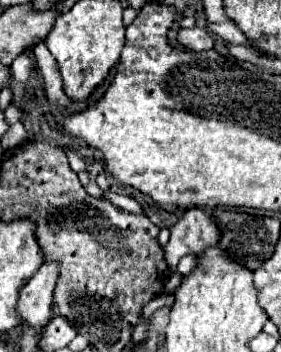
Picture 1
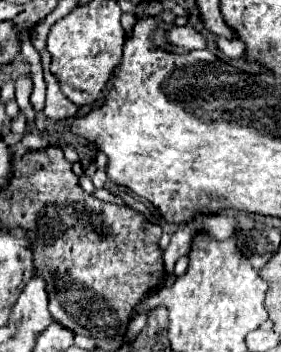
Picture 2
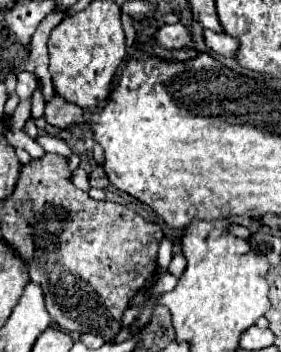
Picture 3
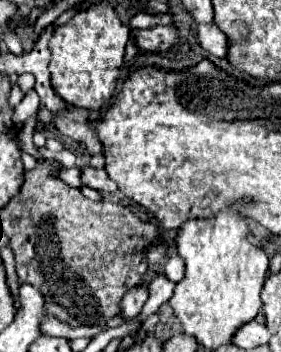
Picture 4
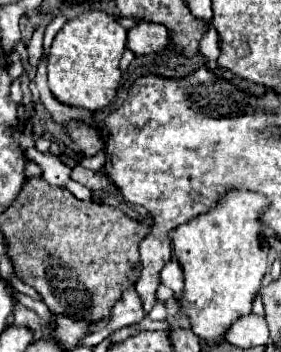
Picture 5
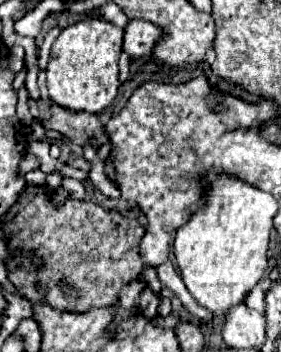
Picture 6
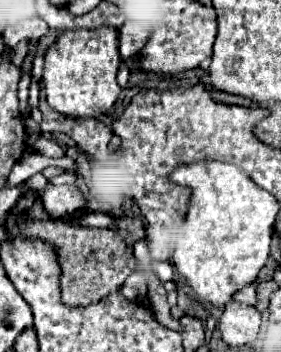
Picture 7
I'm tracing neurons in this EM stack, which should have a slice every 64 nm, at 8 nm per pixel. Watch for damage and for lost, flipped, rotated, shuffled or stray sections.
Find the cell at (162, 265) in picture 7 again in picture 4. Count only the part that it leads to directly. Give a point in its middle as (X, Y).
(175, 270)

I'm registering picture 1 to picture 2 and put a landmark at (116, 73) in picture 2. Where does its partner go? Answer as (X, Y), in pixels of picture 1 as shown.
(116, 73)

